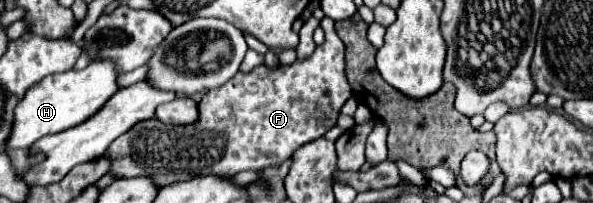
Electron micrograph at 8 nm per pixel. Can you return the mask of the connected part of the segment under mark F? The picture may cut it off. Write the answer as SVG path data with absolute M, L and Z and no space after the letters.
M325 17L319 24L323 27L325 41L309 59L297 59L293 65L277 67L259 65L249 73L235 73L235 77L231 77L225 85L205 93L201 99L201 117L193 125L165 125L153 117L137 123L133 129L123 133L107 149L107 155L111 157L111 173L115 173L119 179L149 173L155 177L155 183L163 187L207 173L235 175L245 169L263 171L287 161L301 145L323 137L331 127L337 125L341 107L353 95L353 91L345 75L345 45L335 33L333 21Z

